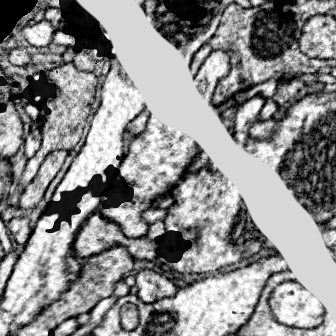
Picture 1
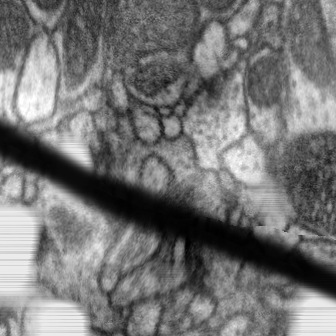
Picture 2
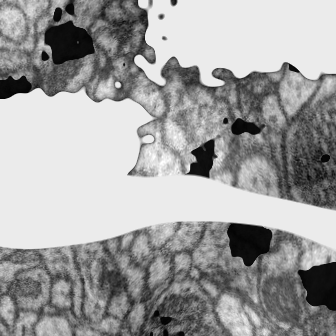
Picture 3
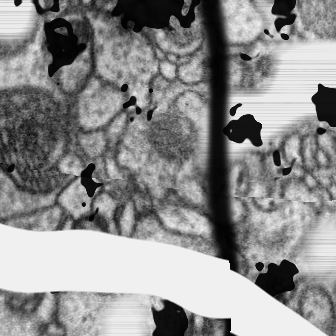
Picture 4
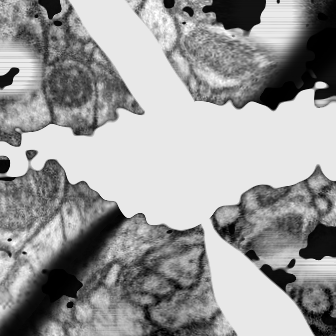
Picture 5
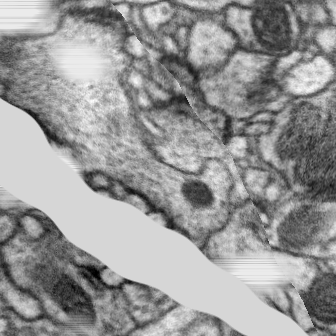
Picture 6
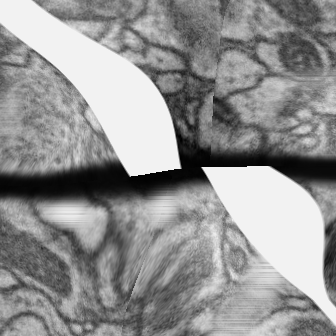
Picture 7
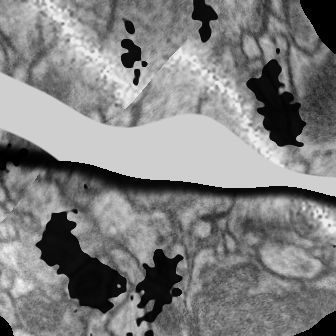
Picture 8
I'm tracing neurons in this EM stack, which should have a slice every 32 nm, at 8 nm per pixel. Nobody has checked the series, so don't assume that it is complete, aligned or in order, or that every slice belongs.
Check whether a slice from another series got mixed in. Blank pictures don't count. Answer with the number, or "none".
1

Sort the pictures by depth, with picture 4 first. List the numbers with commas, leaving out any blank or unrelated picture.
4, 2, 3, 5, 6, 8, 7

